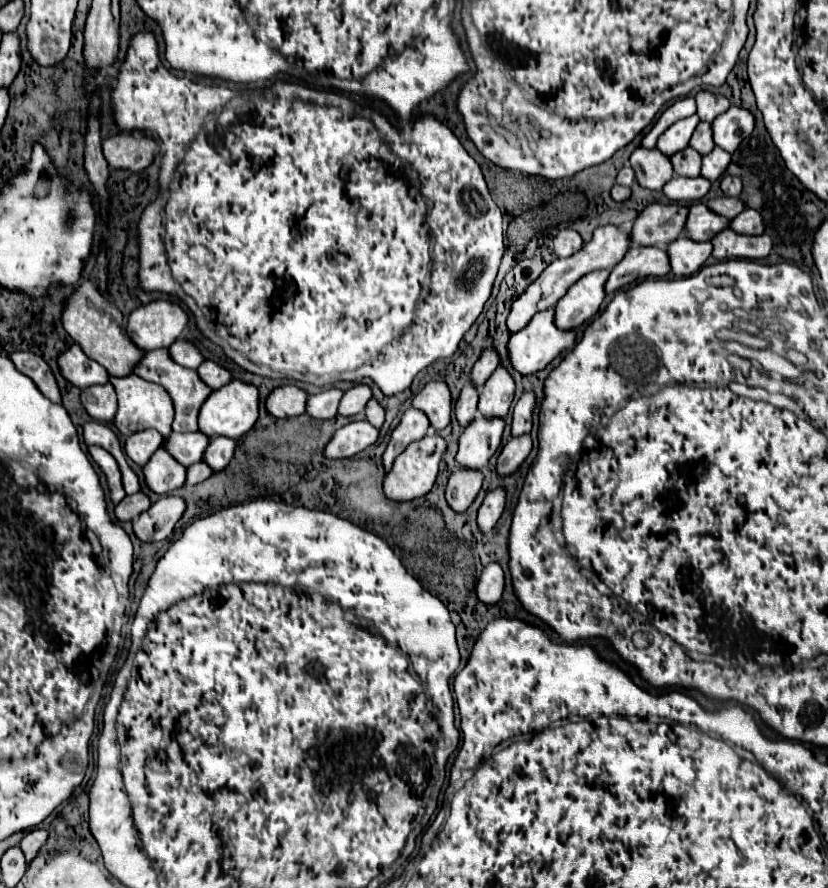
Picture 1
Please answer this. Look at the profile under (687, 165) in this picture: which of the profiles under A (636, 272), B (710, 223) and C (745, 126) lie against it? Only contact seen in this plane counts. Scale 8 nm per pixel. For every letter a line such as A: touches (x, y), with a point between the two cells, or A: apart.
A: apart
B: apart
C: apart

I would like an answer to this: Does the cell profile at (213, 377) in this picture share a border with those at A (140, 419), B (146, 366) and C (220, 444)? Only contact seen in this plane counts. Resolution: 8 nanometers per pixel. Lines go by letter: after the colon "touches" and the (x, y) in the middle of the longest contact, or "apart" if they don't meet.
A: apart
B: touches (203, 381)
C: apart

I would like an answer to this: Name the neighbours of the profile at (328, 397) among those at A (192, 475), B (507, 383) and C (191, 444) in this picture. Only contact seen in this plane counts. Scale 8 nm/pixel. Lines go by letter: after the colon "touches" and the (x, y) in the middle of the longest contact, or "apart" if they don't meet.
A: apart
B: apart
C: apart

